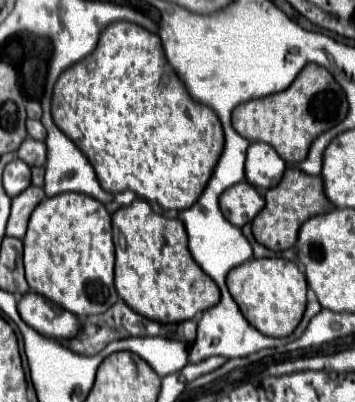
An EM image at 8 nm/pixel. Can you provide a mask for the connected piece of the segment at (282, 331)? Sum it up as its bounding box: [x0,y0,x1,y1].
[228,258,306,338]

